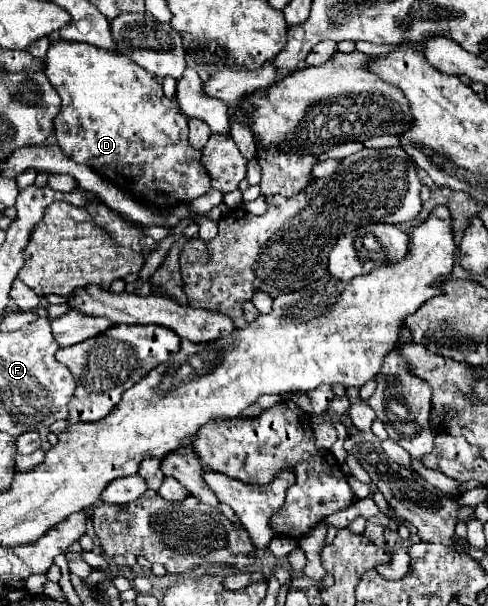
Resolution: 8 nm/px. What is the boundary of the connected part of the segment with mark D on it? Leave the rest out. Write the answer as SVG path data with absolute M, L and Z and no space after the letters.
M76 41L50 43L44 63L48 81L62 97L62 111L54 119L56 141L70 159L88 165L122 187L140 205L166 209L176 203L190 203L210 189L210 177L200 165L200 153L188 145L188 119L178 111L178 105L162 93L162 83L154 75L128 57Z

